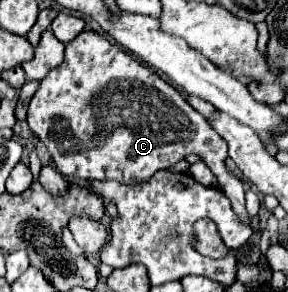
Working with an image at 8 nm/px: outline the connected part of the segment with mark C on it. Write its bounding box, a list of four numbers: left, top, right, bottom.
[27,31,251,225]

